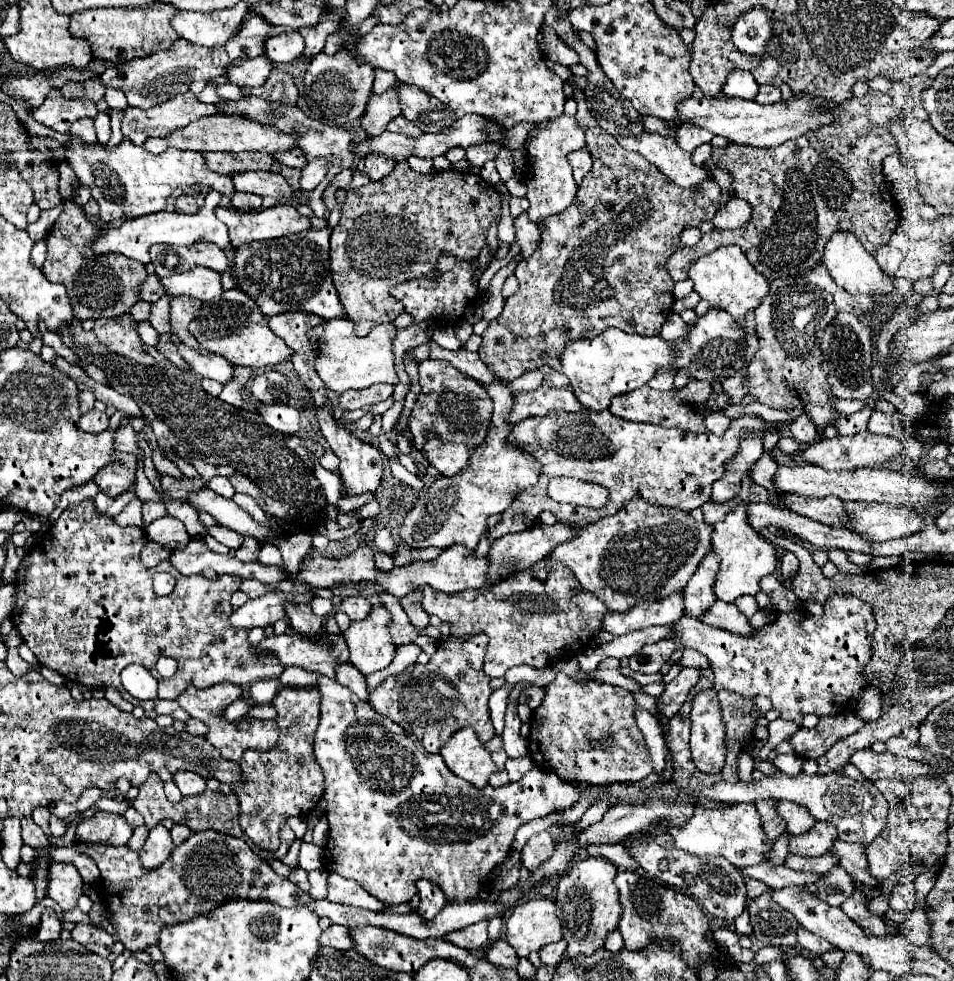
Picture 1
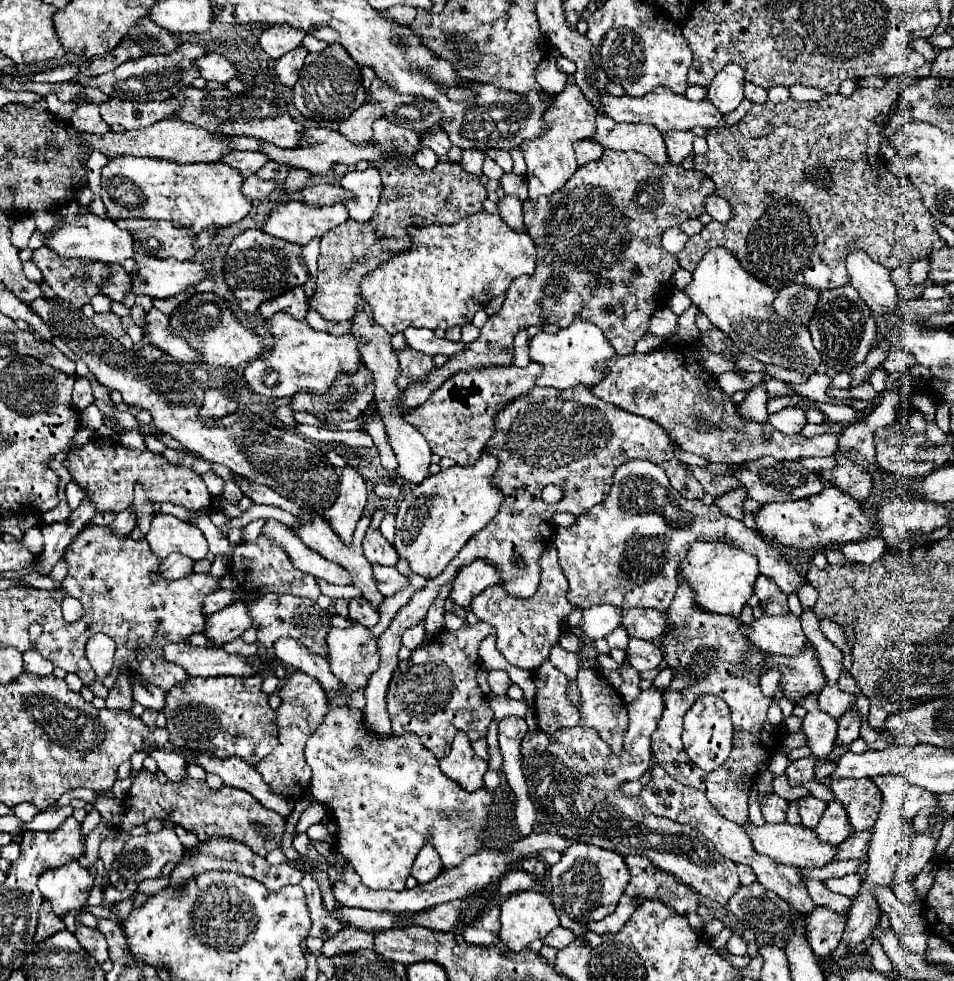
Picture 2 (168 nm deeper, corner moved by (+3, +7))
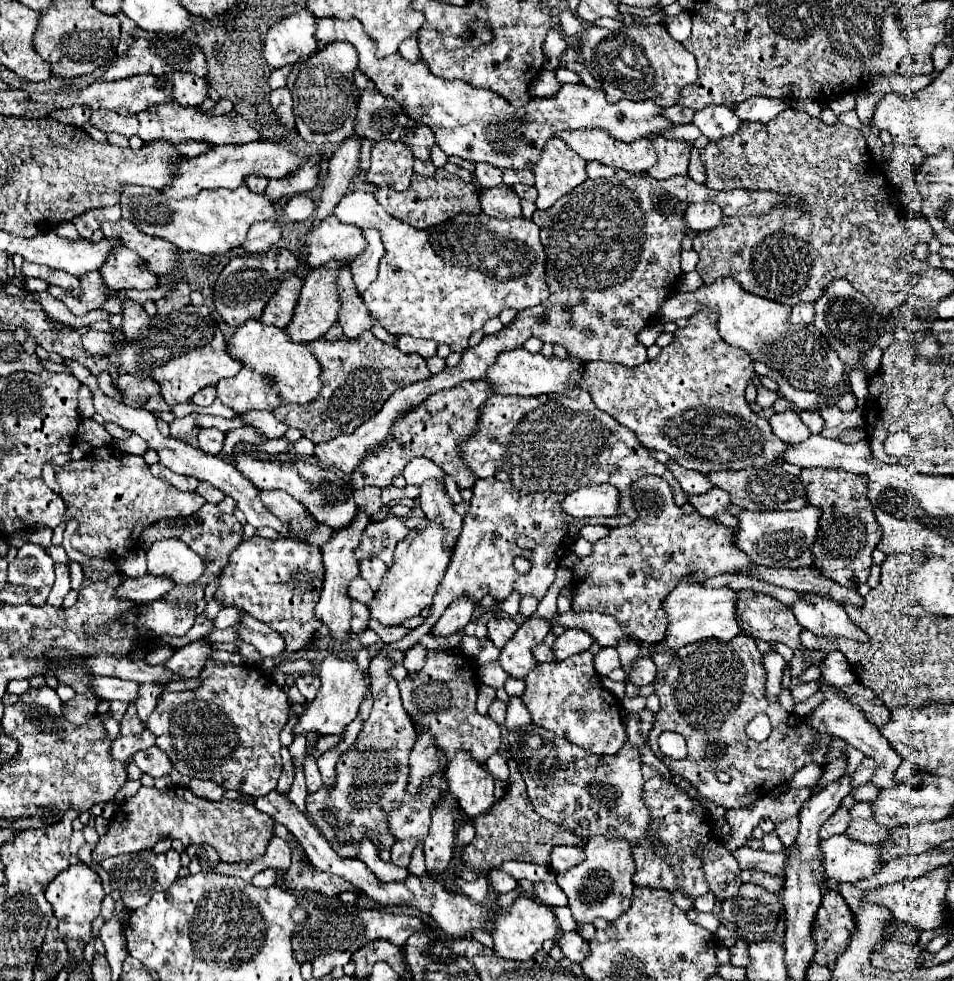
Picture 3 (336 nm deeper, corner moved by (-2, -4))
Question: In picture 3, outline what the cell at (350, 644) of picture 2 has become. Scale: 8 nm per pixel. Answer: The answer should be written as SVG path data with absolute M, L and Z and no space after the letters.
M329 655L321 663L319 677L321 677L319 693L307 705L307 709L299 715L299 721L293 727L295 735L307 735L307 733L339 735L357 717L357 711L359 711L359 705L363 701L363 695L365 695L367 687L365 687L365 675L357 671L355 661L351 661L351 659L337 659L337 657Z

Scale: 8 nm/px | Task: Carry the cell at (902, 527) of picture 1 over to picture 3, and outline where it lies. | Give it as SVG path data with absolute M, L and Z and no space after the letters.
M807 505L799 511L741 511L735 517L739 521L735 531L735 545L747 553L755 565L787 569L811 567L811 545L821 517L817 507Z

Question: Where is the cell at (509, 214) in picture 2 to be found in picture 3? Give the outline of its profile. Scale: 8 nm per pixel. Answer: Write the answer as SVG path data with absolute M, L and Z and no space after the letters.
M499 185L499 187L491 187L491 189L481 187L479 189L479 203L481 203L481 211L489 217L497 217L497 219L521 217L519 197L507 185Z

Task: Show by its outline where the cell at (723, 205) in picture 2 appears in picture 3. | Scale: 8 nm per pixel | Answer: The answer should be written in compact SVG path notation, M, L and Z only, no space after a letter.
M695 203L685 211L685 223L691 231L707 231L713 229L721 221L721 207L715 203Z

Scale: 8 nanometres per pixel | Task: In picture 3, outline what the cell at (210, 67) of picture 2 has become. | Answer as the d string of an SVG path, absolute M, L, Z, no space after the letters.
M169 71L169 73L161 75L159 87L163 87L167 81L173 87L173 101L179 103L181 107L197 107L207 97L207 81L197 75Z

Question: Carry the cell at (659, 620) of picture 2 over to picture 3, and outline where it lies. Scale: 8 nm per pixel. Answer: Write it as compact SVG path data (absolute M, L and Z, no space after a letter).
M557 613L555 623L563 629L583 629L587 631L601 647L617 645L617 639L625 635L621 627L617 627L617 619L601 613Z

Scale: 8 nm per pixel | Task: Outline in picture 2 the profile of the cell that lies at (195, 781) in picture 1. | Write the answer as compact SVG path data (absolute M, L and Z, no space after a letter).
M154 752L152 758L158 762L158 768L168 776L170 782L184 782L188 780L186 760L182 756L176 756L176 752Z

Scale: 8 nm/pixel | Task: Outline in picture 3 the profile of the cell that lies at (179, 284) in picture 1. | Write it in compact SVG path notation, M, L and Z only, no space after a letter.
M115 247L111 255L101 265L101 275L105 283L113 289L153 289L157 287L157 277L145 267L137 265L137 255L127 247Z

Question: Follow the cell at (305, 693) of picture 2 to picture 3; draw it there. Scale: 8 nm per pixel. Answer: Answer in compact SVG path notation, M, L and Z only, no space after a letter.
M309 673L309 675L301 675L297 681L295 681L297 689L307 697L307 701L313 701L317 691L319 691L319 677Z

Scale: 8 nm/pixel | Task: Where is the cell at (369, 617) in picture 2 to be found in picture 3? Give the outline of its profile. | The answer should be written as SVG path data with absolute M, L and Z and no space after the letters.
M369 623L367 625L369 629L373 629L379 637L381 637L381 641L383 643L395 643L395 641L401 641L411 629L407 629L407 627L403 627L403 625L397 625L397 627L387 627L387 625L381 625L381 623Z

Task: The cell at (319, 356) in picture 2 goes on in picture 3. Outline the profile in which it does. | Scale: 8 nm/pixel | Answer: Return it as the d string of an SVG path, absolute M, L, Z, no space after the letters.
M245 321L227 341L227 353L243 367L233 379L217 383L217 397L239 415L249 409L273 411L281 403L309 403L321 391L321 367L305 343L293 343L283 329L261 321Z

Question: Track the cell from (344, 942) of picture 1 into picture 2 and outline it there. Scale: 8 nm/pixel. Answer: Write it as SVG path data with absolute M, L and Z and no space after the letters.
M342 928L338 936L324 942L322 952L324 956L334 956L342 952L354 952L358 948L374 948L374 934L372 932L360 932L356 928Z

